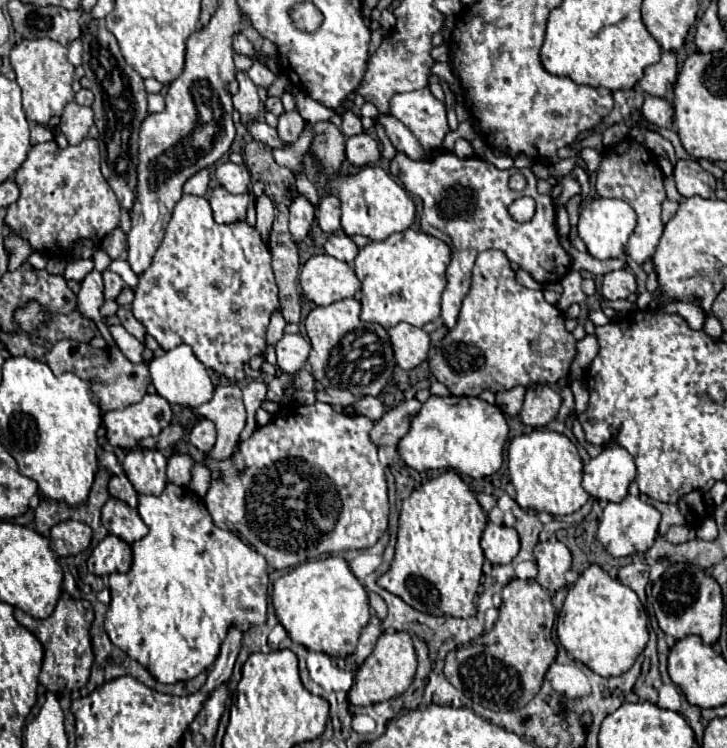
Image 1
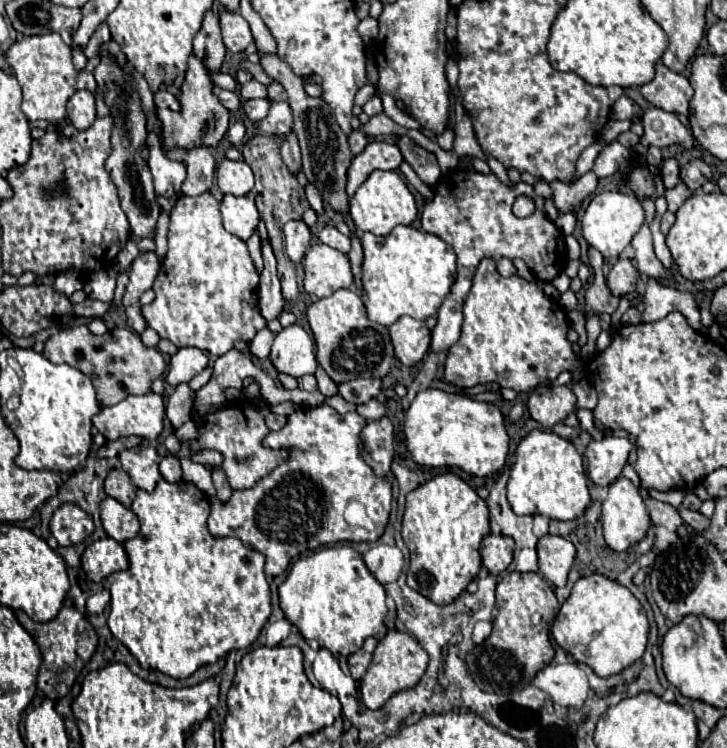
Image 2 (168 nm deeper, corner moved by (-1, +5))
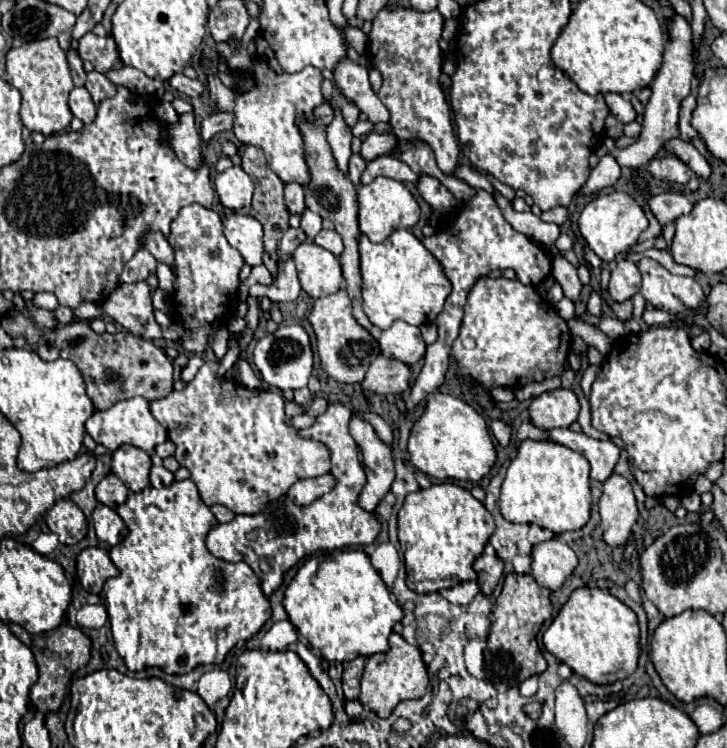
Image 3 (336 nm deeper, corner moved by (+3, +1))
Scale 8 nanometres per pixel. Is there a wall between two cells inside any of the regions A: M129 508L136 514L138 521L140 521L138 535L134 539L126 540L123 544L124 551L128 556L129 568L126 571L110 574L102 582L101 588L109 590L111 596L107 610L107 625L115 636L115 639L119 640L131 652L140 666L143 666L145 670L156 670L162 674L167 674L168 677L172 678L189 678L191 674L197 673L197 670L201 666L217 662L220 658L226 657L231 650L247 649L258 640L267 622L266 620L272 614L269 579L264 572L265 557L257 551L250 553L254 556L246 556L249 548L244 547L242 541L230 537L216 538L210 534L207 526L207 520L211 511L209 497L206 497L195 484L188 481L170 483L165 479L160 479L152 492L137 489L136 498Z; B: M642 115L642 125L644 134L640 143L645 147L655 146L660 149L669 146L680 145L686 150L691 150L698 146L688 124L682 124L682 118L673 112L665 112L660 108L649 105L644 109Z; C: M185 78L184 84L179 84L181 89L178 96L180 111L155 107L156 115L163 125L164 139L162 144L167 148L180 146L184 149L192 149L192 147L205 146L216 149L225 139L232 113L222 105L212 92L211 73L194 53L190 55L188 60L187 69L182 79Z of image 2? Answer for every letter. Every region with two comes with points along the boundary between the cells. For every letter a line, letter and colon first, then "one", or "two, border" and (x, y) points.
A: one
B: one
C: one

